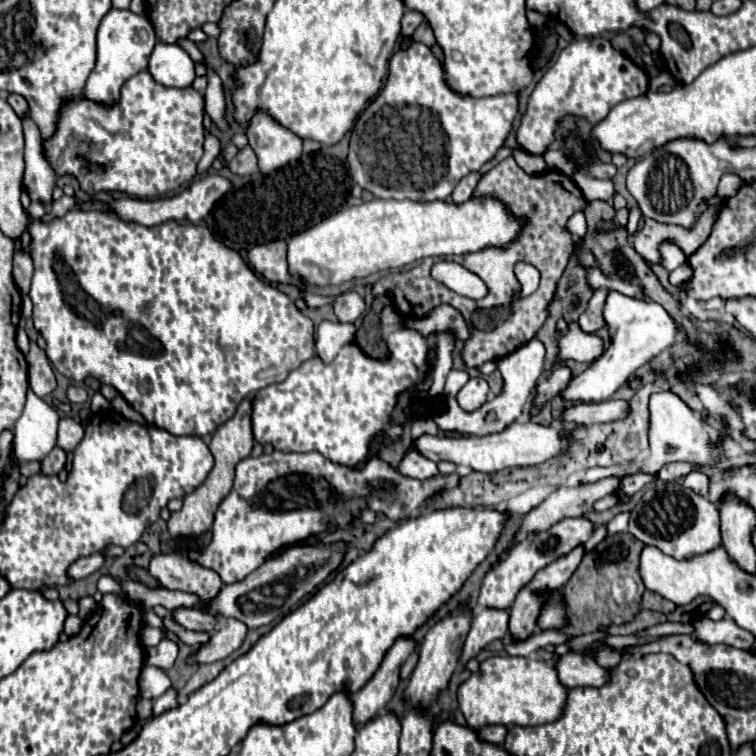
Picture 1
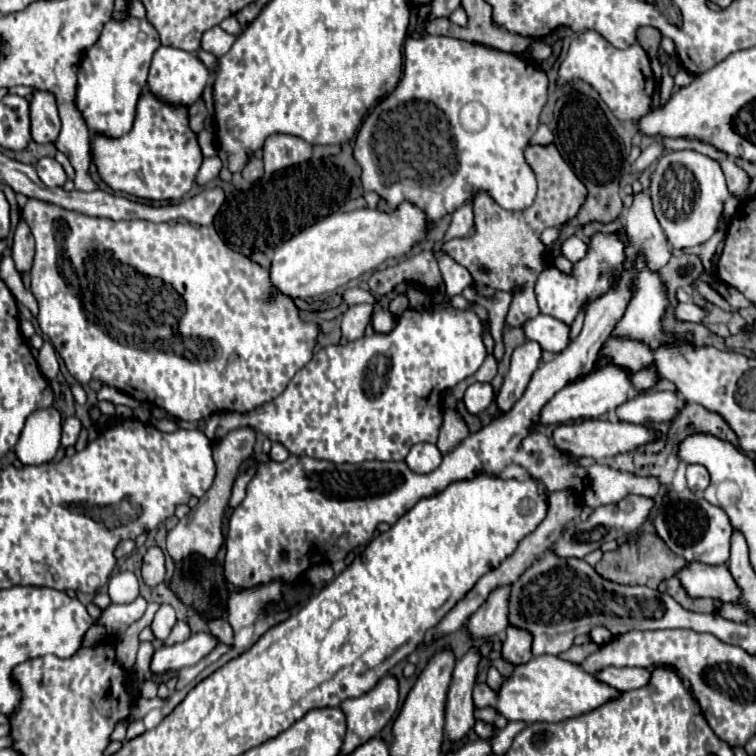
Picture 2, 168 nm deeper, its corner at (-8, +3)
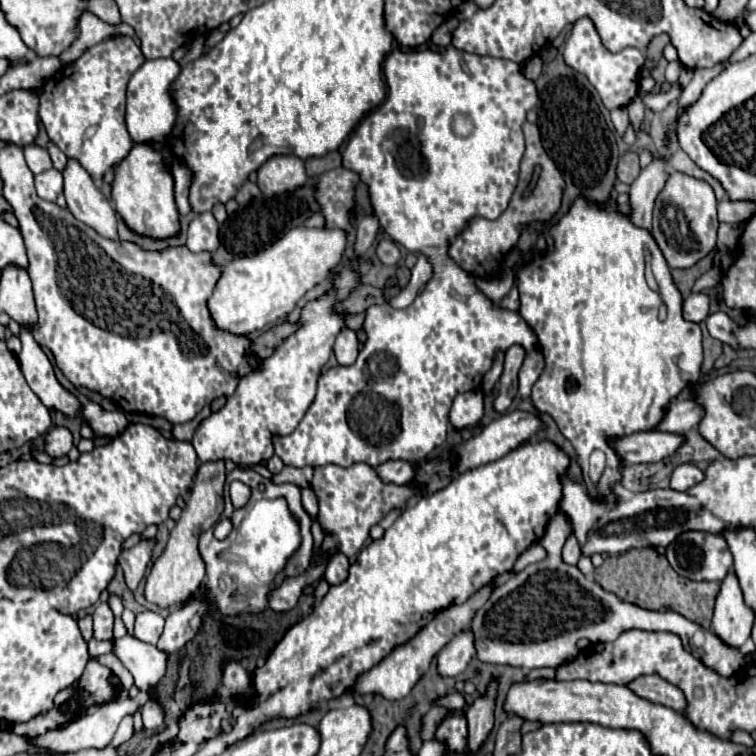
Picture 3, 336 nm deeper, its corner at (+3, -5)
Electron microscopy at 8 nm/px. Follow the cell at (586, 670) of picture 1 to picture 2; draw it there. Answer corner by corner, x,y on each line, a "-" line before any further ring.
606,666
606,668
598,670
594,674
594,678
598,682
604,682
604,684
620,690
620,692
626,692
626,690
634,690
634,688
646,686
648,678
650,678
650,670
646,670
646,668
616,668
616,666

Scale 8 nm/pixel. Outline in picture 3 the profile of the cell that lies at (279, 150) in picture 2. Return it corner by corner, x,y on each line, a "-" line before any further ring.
275,156
257,172
257,184
267,198
293,192
305,182
305,166
297,156

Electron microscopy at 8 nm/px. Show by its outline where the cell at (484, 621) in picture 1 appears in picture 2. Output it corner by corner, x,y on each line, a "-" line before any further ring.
472,646
456,664
452,684
446,698
446,724
444,734
450,740
460,740
474,726
474,702
472,688
476,680
476,670
480,664
480,650

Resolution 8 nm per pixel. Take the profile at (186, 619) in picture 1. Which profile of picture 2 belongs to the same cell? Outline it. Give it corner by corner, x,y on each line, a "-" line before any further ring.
212,618
208,624
210,624
210,632
212,632
216,638
220,638
222,644
232,646
232,642
234,642
232,626
230,626
224,618

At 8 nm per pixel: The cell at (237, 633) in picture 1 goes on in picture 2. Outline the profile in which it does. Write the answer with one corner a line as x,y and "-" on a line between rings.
192,634
186,642
176,646
160,646
152,658
152,672
162,674
166,670
180,670
198,664
220,644
212,634

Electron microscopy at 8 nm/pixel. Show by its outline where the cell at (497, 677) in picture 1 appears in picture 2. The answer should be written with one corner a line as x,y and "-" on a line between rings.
538,656
526,664
514,666
512,674
504,678
498,690
490,688
486,682
474,686
474,704
476,708
494,708
506,720
522,720
522,722
562,722
566,718
574,718
586,714
604,702
616,698
620,692
596,682
592,674
588,674
582,666
566,662
558,656

